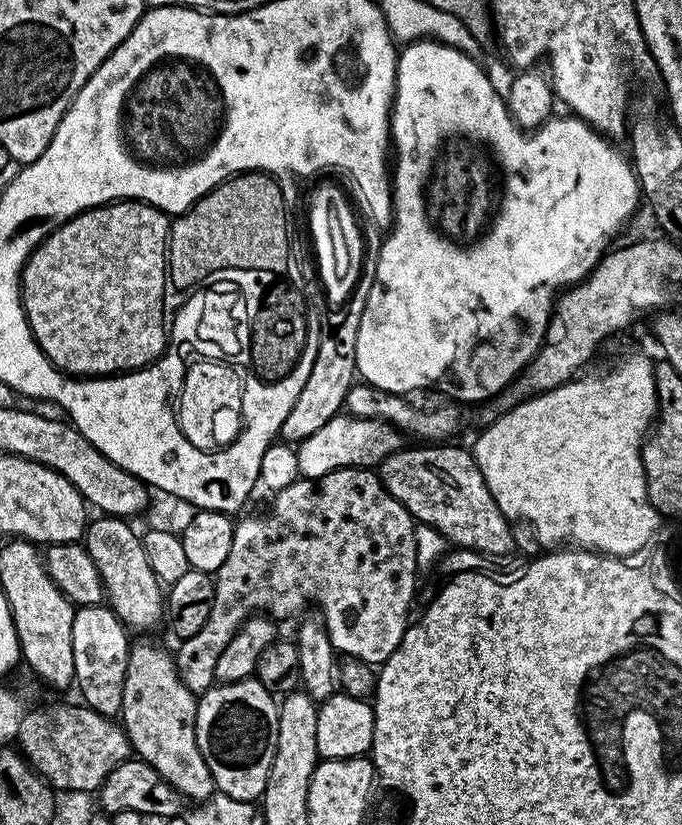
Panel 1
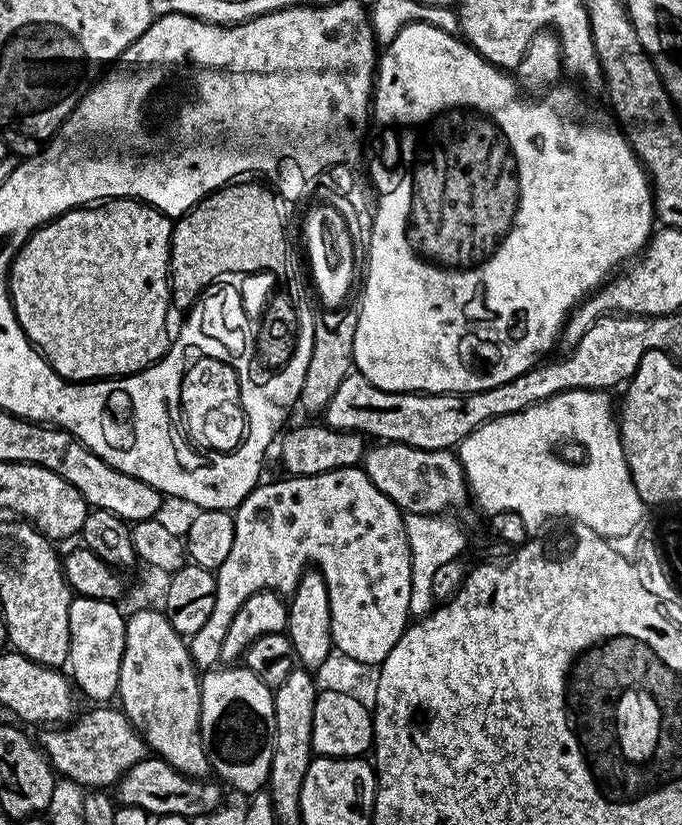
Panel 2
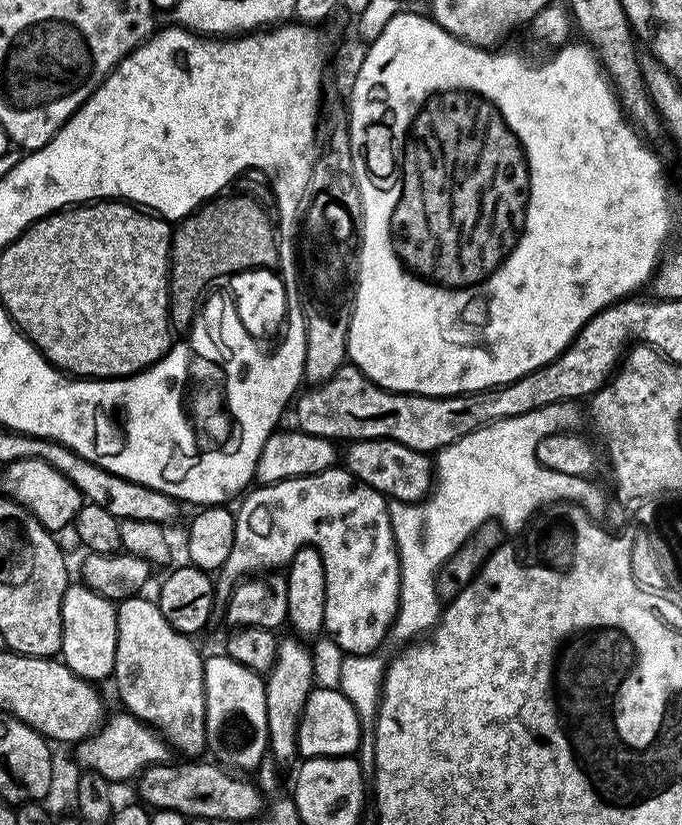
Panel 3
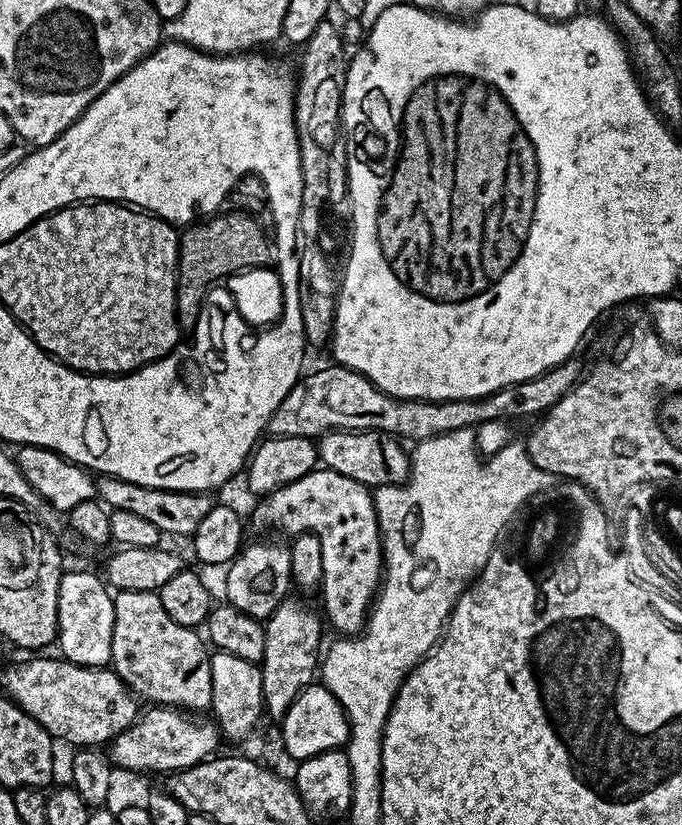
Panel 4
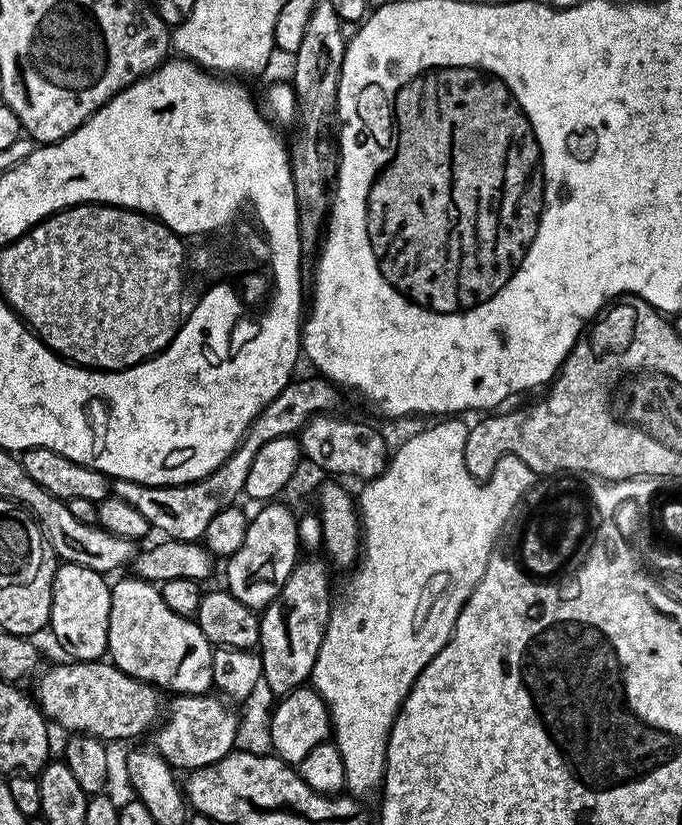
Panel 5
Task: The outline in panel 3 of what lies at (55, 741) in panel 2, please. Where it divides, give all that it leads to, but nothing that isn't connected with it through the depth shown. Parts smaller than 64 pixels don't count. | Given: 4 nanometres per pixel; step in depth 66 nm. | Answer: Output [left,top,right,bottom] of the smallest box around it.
[74,710,170,782]

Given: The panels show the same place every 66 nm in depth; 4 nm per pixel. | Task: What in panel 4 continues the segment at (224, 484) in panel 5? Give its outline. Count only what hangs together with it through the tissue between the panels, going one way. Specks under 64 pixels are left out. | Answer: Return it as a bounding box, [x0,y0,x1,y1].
[96,358,582,538]

